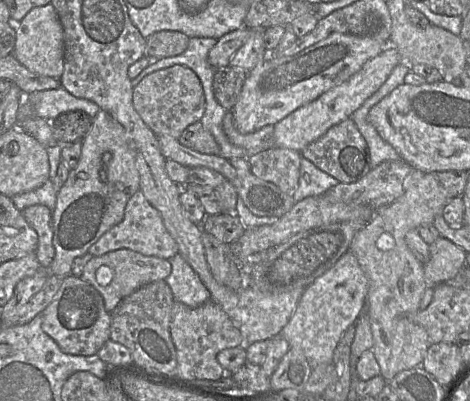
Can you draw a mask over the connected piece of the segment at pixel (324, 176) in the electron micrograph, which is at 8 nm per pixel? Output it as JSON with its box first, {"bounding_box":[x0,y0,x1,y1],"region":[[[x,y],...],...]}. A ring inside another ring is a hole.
{"bounding_box":[293,156,338,203],"region":[[[301,156],[298,188],[293,199],[297,203],[309,196],[322,196],[327,190],[338,184],[337,179]]]}

